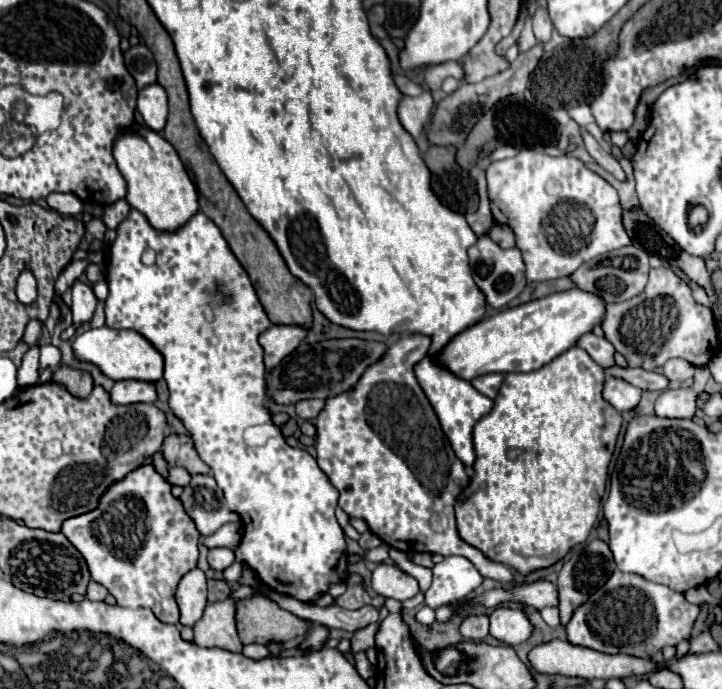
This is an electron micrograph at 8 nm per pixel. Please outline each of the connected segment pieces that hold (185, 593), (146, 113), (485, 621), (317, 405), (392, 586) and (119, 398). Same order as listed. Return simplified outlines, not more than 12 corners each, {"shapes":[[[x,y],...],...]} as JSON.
{"shapes":[[[193,568],[177,586],[183,626],[193,626],[207,604],[207,582]],[[151,84],[139,90],[137,110],[151,130],[167,122],[167,92]],[[467,616],[461,634],[483,640],[489,634],[489,616]],[[301,400],[297,416],[315,420],[323,408],[323,400]],[[379,564],[371,586],[385,598],[413,598],[417,580],[393,564]],[[119,380],[109,390],[113,404],[155,402],[149,382]]]}

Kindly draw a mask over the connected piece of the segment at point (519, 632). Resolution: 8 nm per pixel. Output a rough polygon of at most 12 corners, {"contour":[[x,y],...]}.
{"contour":[[495,608],[491,636],[515,646],[535,626],[521,608]]}

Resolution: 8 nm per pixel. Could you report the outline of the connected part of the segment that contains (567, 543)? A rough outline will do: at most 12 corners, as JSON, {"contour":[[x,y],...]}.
{"contour":[[575,346],[473,430],[465,542],[529,574],[585,542],[621,414]]}

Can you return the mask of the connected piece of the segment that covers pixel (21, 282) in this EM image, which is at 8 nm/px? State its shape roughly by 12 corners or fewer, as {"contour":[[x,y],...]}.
{"contour":[[29,270],[17,280],[17,294],[37,294],[35,278]]}

